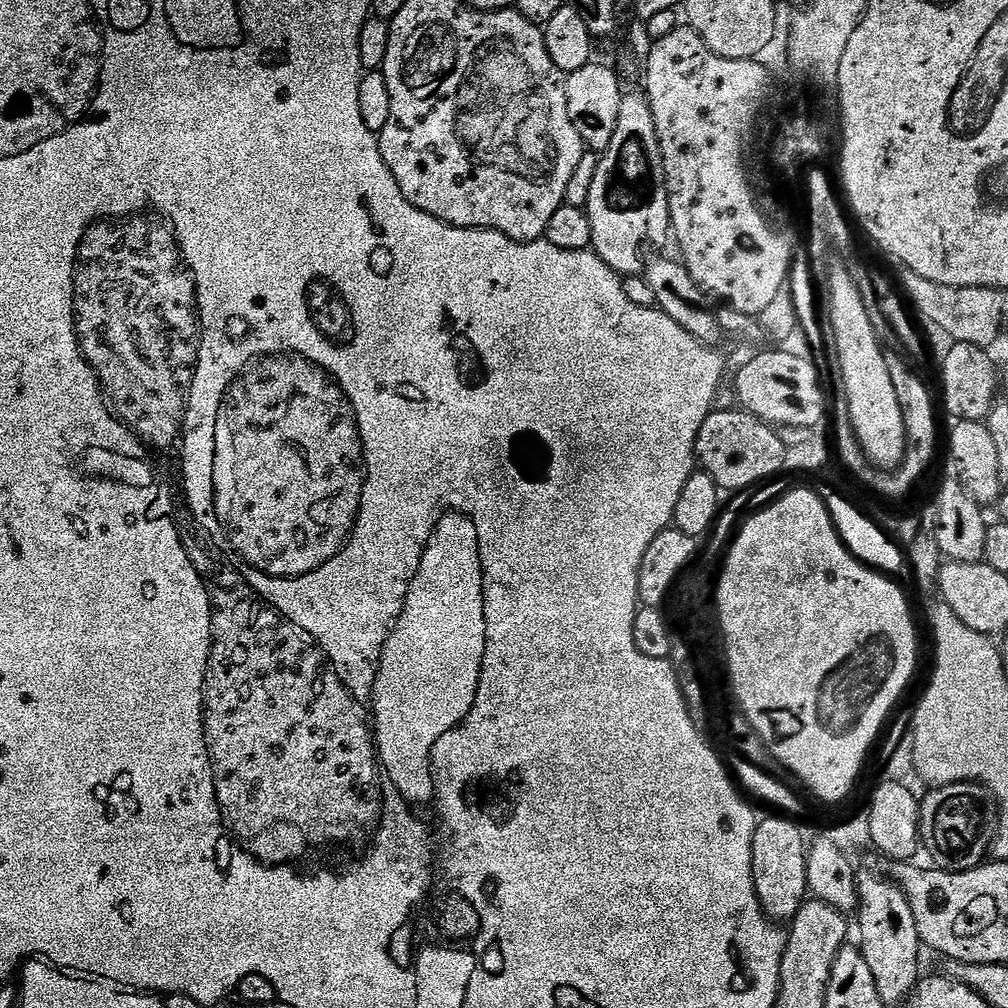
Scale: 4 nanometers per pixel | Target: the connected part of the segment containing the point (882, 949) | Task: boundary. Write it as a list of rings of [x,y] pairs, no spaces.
[[[868,872],[859,877],[860,881],[860,907],[858,917],[860,916],[860,941],[858,947],[862,958],[866,958],[866,966],[870,966],[870,974],[874,974],[874,986],[878,986],[878,994],[882,998],[885,1006],[900,1004],[909,999],[915,992],[917,984],[922,979],[920,972],[920,952],[922,945],[920,935],[918,934],[918,922],[914,922],[914,910],[910,910],[910,902],[906,894],[895,880],[887,875],[875,876],[874,873]]]

